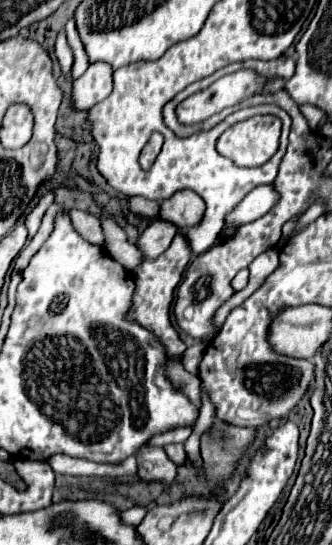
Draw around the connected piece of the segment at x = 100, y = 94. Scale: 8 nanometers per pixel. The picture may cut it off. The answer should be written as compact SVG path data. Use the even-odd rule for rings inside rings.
M94 62L90 68L72 84L72 108L86 111L102 102L112 92L112 66L106 62Z

